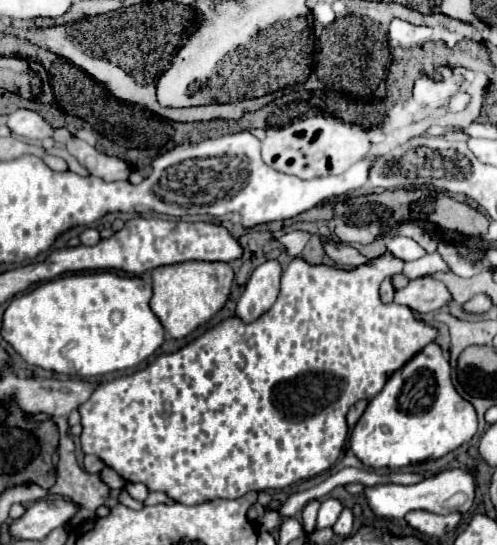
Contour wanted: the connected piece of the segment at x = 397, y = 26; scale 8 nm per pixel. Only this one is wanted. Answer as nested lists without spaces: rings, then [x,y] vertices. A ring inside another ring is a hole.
[[[393,20],[389,26],[389,44],[391,46],[417,46],[431,40],[431,28],[415,26],[405,20]]]

